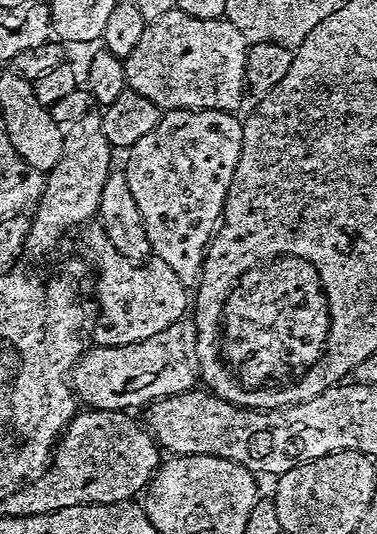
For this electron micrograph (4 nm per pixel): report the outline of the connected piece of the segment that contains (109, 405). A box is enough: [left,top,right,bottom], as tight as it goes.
[73,321,198,411]

